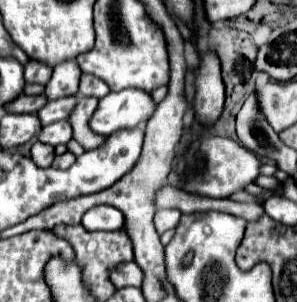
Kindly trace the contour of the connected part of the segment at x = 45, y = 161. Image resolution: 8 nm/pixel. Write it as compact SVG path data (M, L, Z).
M36 142L32 146L30 154L32 154L32 160L34 160L36 166L40 166L40 168L50 168L52 166L52 160L54 160L54 148L52 146Z

